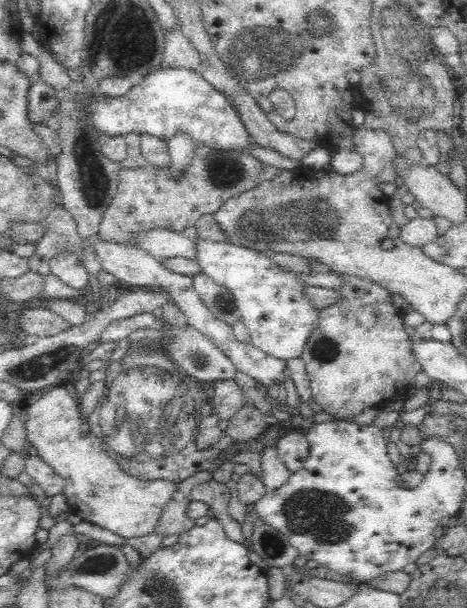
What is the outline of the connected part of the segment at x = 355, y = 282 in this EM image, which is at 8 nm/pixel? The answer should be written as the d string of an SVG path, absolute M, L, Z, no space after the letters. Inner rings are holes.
M340 274L342 278L341 285L335 289L339 291L340 302L338 304L332 305L327 309L323 309L320 312L320 318L316 321L315 327L311 330L307 340L306 345L304 346L304 350L301 354L301 359L306 366L306 375L310 380L310 391L312 394L312 398L321 408L323 408L322 412L326 412L327 414L332 414L335 418L345 418L346 420L351 420L351 418L357 414L361 414L363 410L367 410L367 408L371 407L381 407L385 402L389 399L392 399L398 392L402 394L404 391L413 386L414 378L417 372L421 372L422 368L420 362L414 358L414 354L412 351L412 338L405 333L405 320L403 313L404 311L398 310L395 306L392 305L390 300L391 292L389 292L386 288L381 288L378 284L375 284L373 280L370 278L363 278L359 276L351 276L350 274Z

